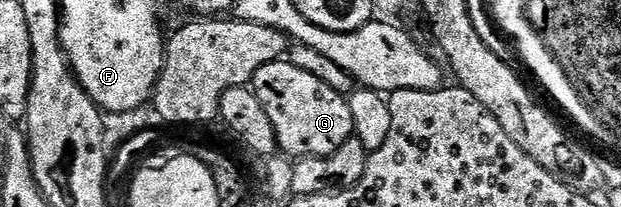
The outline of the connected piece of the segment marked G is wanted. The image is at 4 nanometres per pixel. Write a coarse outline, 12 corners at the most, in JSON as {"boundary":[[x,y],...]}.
{"boundary":[[285,59],[252,90],[290,158],[354,134],[349,99]]}

